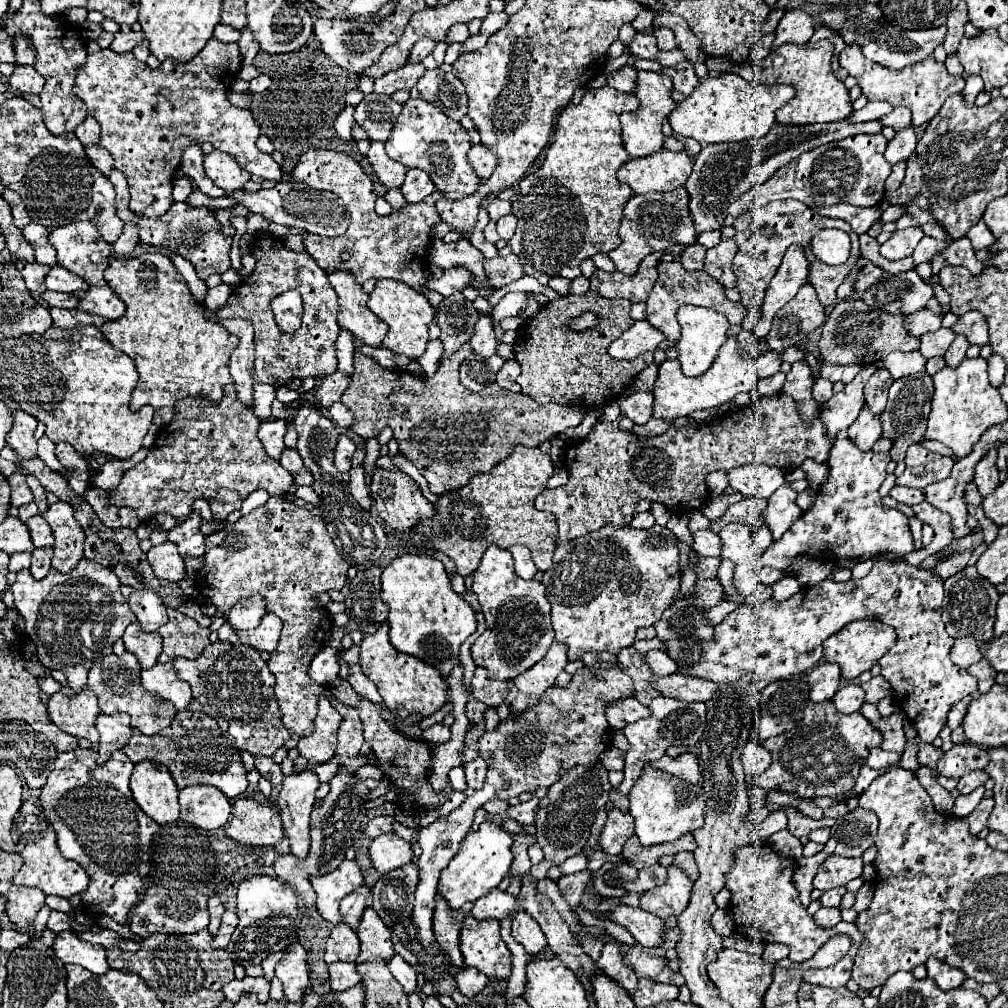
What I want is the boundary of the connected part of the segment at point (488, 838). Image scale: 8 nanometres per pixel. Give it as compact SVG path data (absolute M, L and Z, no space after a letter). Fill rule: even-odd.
M481 823L477 831L469 831L469 835L463 839L457 855L451 859L451 863L441 871L437 893L449 903L451 909L459 909L467 901L477 901L479 897L487 895L491 889L495 889L503 877L509 873L509 867L513 863L511 853L513 837L503 831L501 827L493 823Z

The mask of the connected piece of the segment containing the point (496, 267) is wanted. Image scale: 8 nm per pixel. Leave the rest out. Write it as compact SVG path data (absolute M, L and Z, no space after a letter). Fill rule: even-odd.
M507 255L507 257L495 257L495 259L487 259L483 263L485 267L485 275L489 279L489 285L493 289L499 289L503 285L509 285L513 281L517 281L519 277L523 277L523 265L519 261L517 255Z

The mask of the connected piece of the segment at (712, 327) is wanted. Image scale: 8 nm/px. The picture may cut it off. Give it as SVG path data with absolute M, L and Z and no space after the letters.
M683 305L677 311L677 319L681 323L681 339L677 341L675 349L679 351L681 369L683 369L683 373L687 377L699 377L713 365L713 361L717 357L717 351L725 343L729 321L725 319L725 315L721 315L721 313L713 311L713 309L695 307L695 305Z

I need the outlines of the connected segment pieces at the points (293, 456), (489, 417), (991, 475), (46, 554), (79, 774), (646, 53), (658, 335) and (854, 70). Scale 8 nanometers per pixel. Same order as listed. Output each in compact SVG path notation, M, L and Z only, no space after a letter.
M287 447L285 453L281 453L279 463L281 463L289 473L295 473L295 471L303 469L303 459L299 457L299 453L297 453L295 449L289 449L289 447Z
M465 343L459 351L441 361L433 377L389 371L357 353L351 385L341 397L341 403L355 417L349 429L361 439L371 439L385 427L391 427L401 455L419 469L429 483L429 491L437 497L465 487L477 473L489 473L513 453L515 445L539 447L545 439L557 437L569 427L577 427L585 417L581 407L539 405L527 395L511 393L497 383L491 383L491 387L485 387L481 393L471 393L459 383L459 365L471 353L471 345Z
M989 451L985 459L979 461L977 465L977 475L975 475L975 485L981 493L981 497L989 495L989 491L995 491L997 489L997 483L999 481L999 471L997 471L997 451Z
M43 547L43 549L35 549L33 551L33 563L31 563L31 575L35 579L43 579L49 569L51 569L51 557L53 557L53 549L51 547Z
M73 749L67 753L59 753L55 759L55 767L47 777L45 787L41 789L41 807L47 813L47 819L51 821L55 833L57 833L57 845L63 853L63 857L77 861L89 875L89 887L81 893L83 907L91 917L109 915L121 925L125 925L127 915L131 907L139 901L141 891L145 891L145 881L149 875L149 845L153 835L157 833L159 825L149 819L141 807L133 801L131 789L129 789L129 777L133 771L133 763L123 751L115 751L111 759L105 765L97 765L96 752L91 749Z
M637 33L633 43L631 43L631 53L635 57L641 57L641 59L655 59L657 53L659 53L659 47L653 39L653 35L641 35Z
M637 321L629 331L611 343L607 353L613 359L633 359L641 353L655 351L663 339L665 335L659 329L651 327L647 321Z
M849 45L839 55L839 63L843 69L847 69L849 75L853 75L859 81L859 87L863 89L863 95L869 101L887 101L893 107L909 107L913 111L915 127L931 121L937 115L937 111L941 109L941 105L945 103L945 99L949 95L963 91L963 87L965 87L965 79L959 75L957 77L949 75L945 63L937 63L933 55L929 55L929 59L921 59L921 63L913 63L909 67L889 71L889 69L865 59L857 45Z

